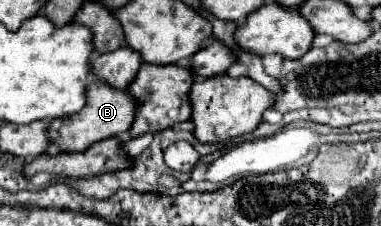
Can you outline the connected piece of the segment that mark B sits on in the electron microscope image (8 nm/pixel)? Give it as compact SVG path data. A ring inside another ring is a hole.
M93 78L89 82L87 88L87 104L81 112L73 114L73 116L63 116L57 120L49 122L49 138L61 146L63 152L81 152L85 148L89 148L91 144L111 138L111 136L119 136L123 132L127 132L135 120L137 114L137 100L125 92L125 90L117 90L109 84L105 84L103 80ZM89 136L95 136L89 140Z

